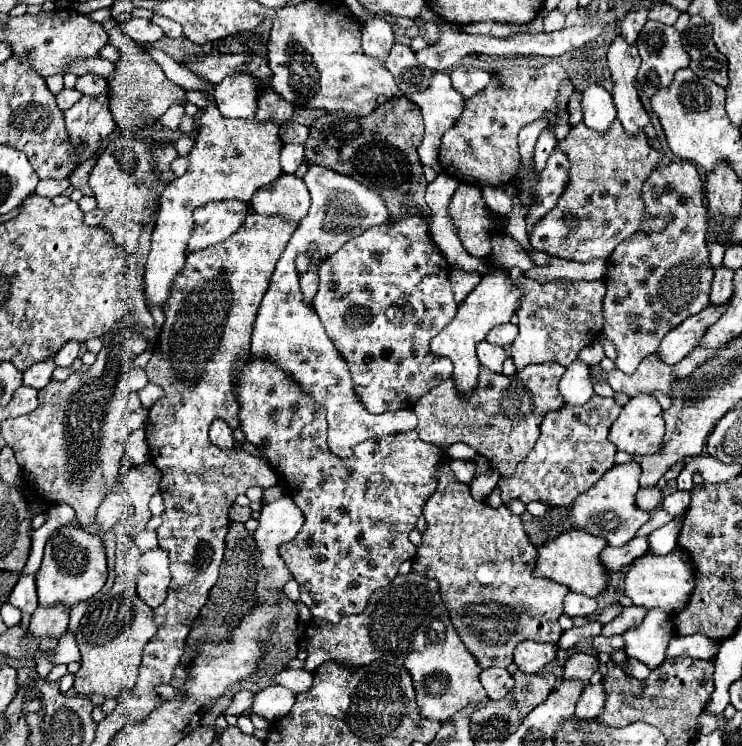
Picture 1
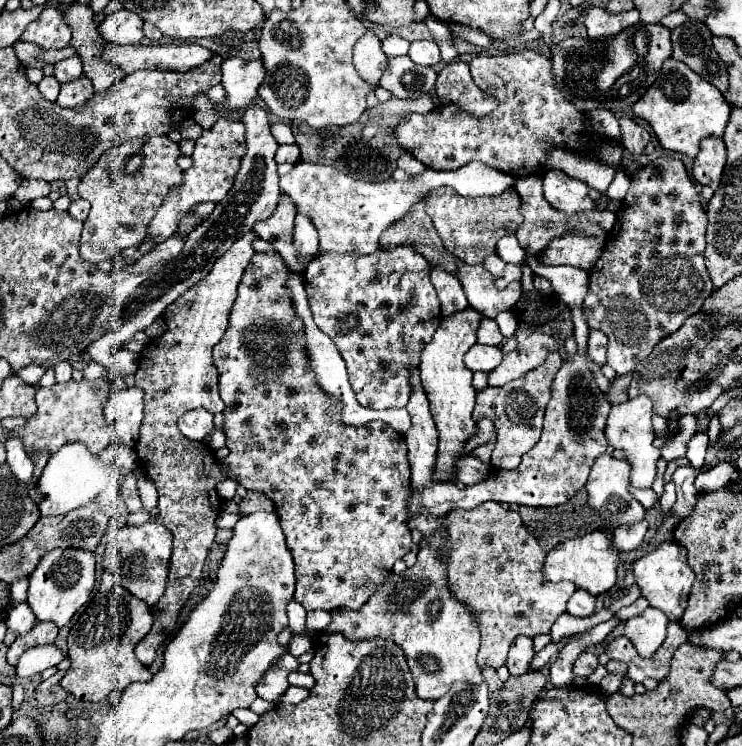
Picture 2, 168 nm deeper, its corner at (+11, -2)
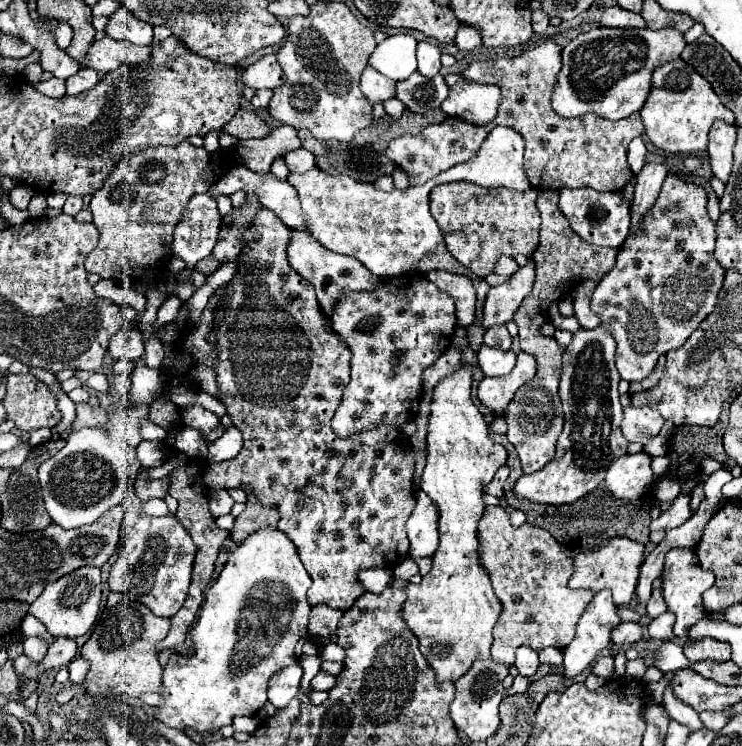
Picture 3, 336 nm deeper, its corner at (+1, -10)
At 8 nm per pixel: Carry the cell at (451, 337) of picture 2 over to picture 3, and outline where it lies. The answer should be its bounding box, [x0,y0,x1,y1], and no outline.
[402,366,506,682]

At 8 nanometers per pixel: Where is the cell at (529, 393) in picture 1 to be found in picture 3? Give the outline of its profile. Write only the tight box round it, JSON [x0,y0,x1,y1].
[504,190,616,474]

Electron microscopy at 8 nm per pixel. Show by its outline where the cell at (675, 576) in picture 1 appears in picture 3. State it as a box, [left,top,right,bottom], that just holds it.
[662,548,714,638]

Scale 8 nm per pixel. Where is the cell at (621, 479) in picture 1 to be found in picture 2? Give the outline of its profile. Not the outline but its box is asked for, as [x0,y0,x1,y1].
[586,454,646,528]

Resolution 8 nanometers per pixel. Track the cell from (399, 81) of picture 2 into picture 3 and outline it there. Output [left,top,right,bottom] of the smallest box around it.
[396,72,448,114]

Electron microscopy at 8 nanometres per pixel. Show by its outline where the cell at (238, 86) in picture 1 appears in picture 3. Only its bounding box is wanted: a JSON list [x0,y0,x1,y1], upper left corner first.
[242,52,286,90]

